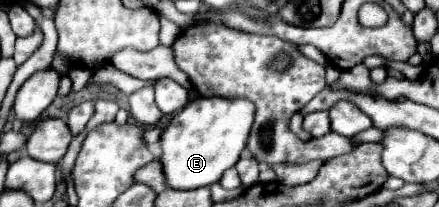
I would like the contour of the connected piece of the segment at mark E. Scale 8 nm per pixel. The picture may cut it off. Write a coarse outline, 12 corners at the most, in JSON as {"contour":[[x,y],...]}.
{"contour":[[198,97],[160,135],[166,187],[234,167],[254,121],[246,99]]}

